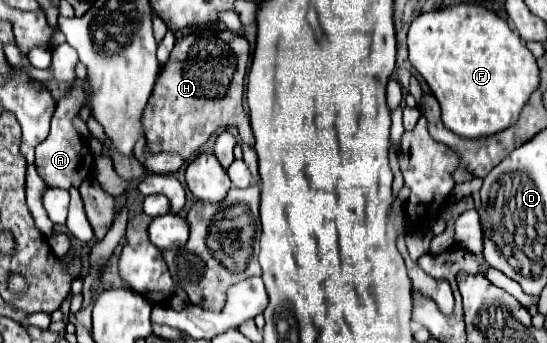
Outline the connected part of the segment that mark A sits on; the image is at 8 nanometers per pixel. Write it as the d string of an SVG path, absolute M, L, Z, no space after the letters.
M73 87L69 91L69 95L57 103L55 115L51 119L51 131L49 131L47 139L43 143L39 143L37 149L35 149L35 167L37 167L39 175L47 181L49 187L61 187L61 189L79 187L81 181L91 171L94 158L92 158L90 152L84 156L81 155L83 144L87 147L88 145L79 137L79 133L71 125L71 119L79 113L79 109L81 109L83 103L85 103L85 91L81 87Z

